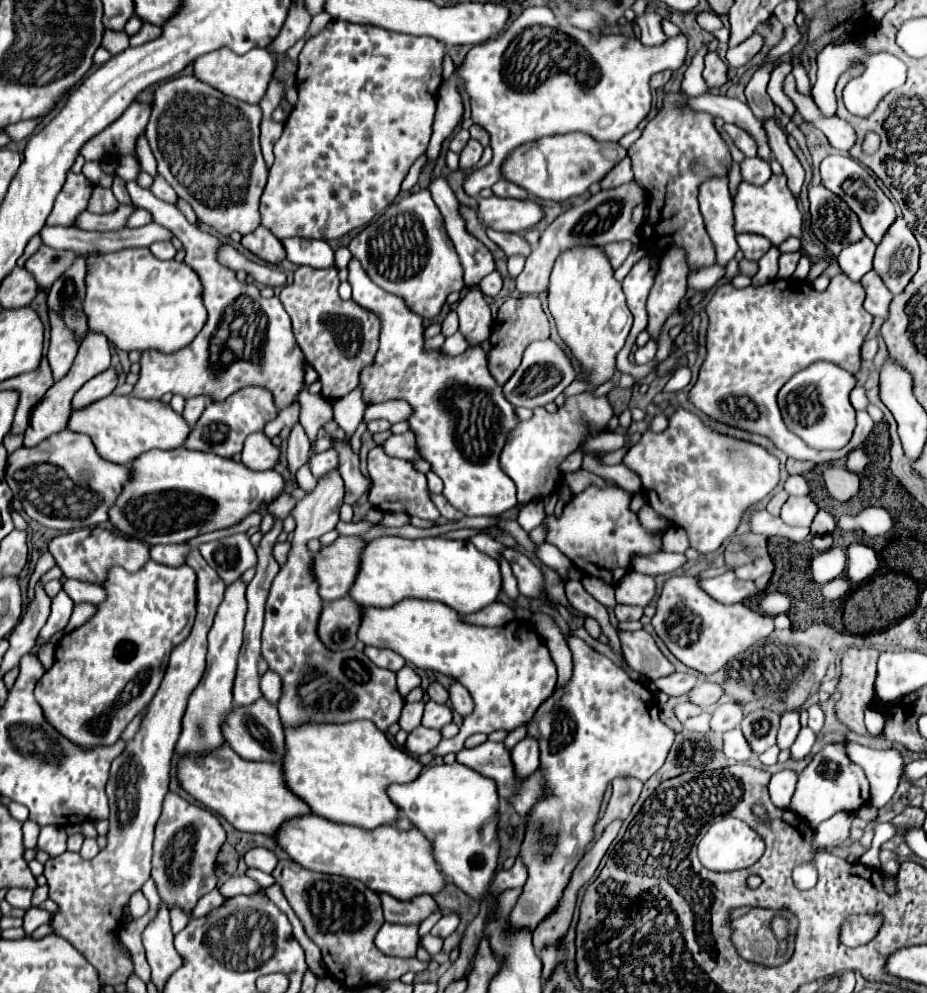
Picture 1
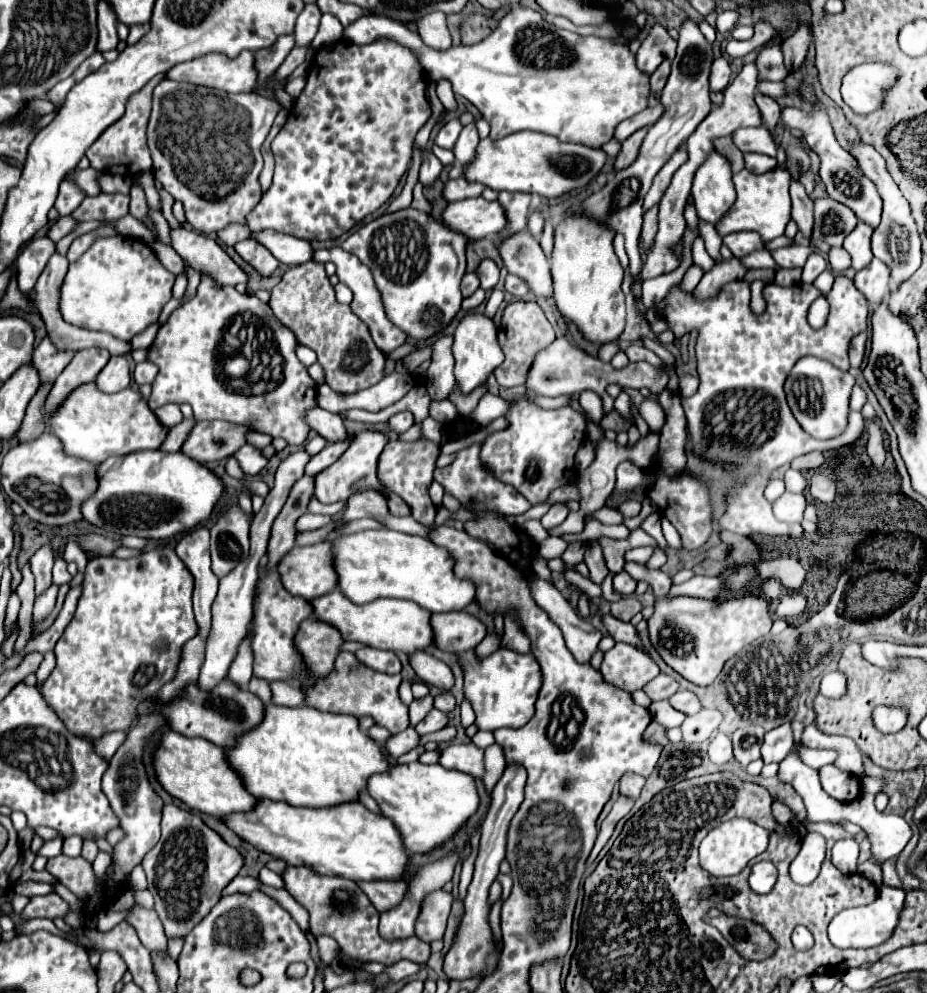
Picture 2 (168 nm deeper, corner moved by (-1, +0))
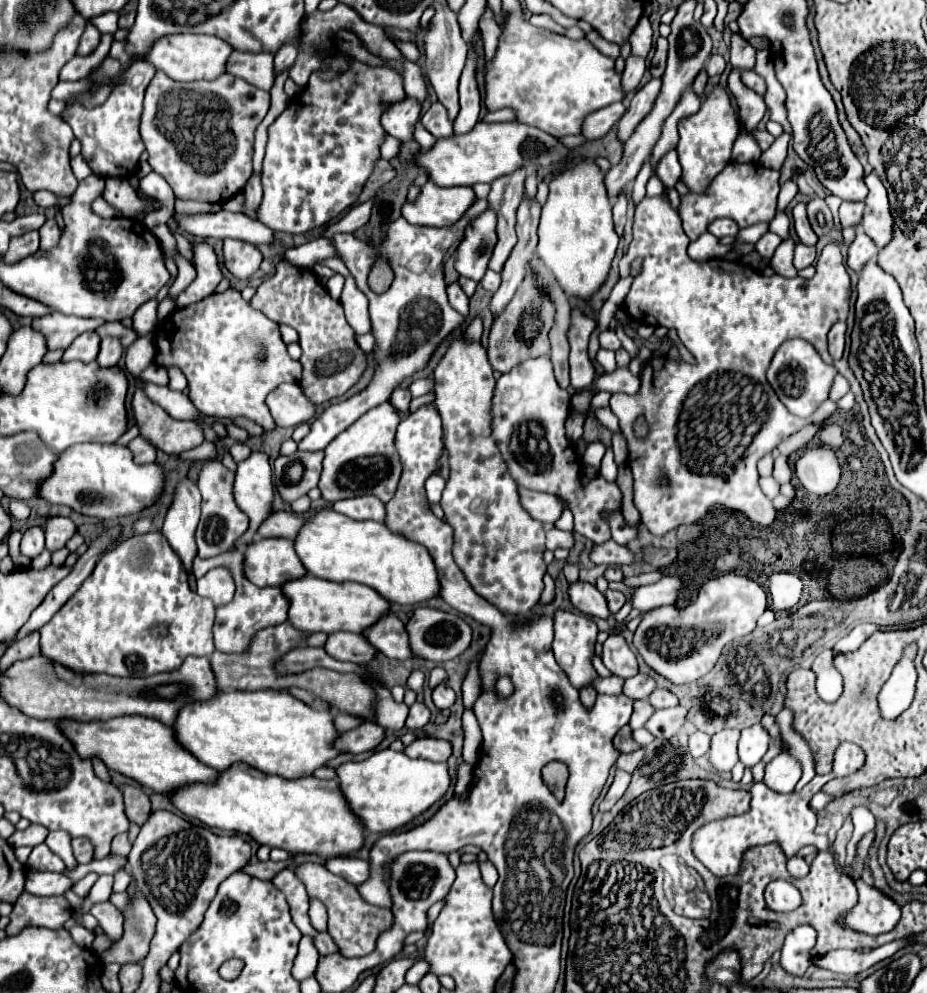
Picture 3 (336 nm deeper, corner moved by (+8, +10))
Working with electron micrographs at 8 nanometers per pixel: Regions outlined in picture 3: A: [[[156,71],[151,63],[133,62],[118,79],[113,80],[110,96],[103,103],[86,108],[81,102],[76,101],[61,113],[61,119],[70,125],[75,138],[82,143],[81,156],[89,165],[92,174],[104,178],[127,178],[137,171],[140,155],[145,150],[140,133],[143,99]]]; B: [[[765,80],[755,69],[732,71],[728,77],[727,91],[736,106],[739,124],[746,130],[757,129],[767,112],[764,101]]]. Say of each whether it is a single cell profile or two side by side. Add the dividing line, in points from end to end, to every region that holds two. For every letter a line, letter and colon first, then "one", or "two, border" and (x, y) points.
A: one
B: two, border (738, 71), (740, 79), (763, 96)

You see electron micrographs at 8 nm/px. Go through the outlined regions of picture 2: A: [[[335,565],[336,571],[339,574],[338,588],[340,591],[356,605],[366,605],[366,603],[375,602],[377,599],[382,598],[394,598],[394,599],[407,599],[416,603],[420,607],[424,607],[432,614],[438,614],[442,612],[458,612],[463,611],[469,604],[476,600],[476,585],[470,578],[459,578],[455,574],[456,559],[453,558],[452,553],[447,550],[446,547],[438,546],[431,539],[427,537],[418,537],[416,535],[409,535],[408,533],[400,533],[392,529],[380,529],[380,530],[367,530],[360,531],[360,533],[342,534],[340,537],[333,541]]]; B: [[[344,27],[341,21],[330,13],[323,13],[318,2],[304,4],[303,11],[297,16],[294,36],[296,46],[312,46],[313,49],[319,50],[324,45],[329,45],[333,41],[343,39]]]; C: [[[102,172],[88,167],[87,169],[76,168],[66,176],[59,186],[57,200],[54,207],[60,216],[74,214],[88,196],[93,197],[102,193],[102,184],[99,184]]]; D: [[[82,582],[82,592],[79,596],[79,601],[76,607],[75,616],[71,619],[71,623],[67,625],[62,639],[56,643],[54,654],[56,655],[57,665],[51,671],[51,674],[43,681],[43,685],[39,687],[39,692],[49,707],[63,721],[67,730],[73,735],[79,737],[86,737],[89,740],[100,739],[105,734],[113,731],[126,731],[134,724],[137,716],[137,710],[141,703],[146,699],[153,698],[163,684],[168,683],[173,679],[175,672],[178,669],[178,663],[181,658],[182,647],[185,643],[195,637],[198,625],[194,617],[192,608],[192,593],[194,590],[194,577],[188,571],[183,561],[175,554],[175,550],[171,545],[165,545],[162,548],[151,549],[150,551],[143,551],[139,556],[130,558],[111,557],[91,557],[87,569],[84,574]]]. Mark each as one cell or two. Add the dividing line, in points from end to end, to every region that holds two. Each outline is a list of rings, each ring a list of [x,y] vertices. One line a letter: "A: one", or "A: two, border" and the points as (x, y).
A: one
B: two, border (323, 13), (317, 29), (310, 45)
C: two, border (66, 178), (71, 178), (88, 195)
D: one

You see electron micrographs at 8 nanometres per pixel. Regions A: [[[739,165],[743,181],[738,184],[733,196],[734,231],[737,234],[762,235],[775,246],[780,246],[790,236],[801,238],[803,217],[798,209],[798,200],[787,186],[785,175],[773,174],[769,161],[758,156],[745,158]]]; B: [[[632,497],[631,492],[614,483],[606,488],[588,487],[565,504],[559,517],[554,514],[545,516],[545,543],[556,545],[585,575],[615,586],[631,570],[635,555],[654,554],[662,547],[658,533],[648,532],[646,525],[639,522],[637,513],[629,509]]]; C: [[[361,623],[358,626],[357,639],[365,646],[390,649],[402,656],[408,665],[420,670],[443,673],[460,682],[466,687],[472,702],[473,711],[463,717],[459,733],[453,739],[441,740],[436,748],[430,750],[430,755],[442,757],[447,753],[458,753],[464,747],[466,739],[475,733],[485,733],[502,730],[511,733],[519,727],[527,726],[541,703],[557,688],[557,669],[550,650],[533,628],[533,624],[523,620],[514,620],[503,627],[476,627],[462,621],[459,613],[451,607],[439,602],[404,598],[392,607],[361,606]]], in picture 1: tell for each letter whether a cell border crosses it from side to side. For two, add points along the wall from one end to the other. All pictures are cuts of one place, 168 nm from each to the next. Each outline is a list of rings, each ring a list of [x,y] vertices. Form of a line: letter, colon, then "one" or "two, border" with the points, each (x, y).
A: two, border (772, 173), (762, 184), (752, 184), (746, 180), (743, 181)
B: one
C: one

